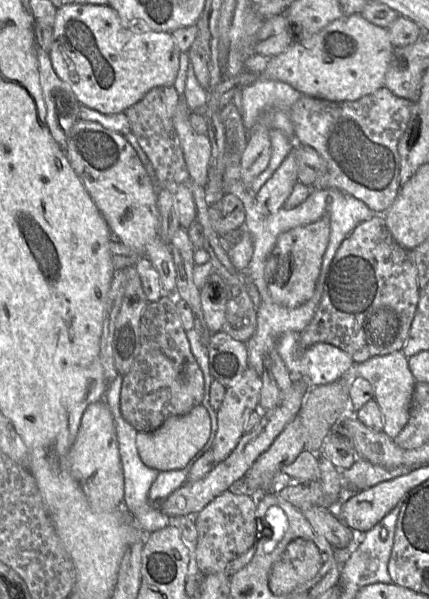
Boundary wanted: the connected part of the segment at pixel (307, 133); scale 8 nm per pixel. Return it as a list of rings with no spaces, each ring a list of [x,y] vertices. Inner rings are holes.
[[[386,87],[355,101],[333,102],[303,94],[290,108],[289,117],[294,127],[296,144],[313,148],[326,163],[326,171],[315,183],[315,188],[342,191],[364,202],[373,213],[384,214],[396,200],[401,188],[397,146],[412,109],[412,101],[396,96]]]

